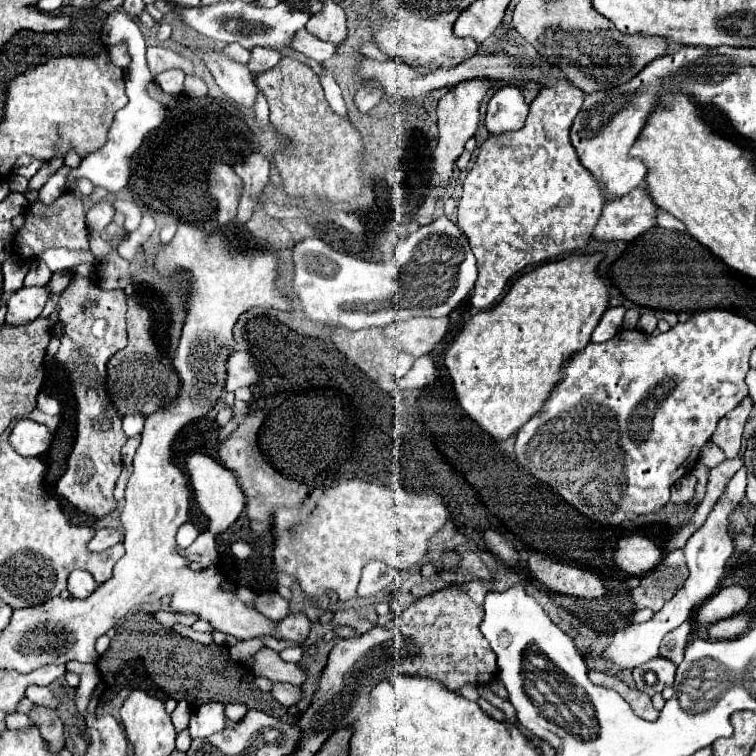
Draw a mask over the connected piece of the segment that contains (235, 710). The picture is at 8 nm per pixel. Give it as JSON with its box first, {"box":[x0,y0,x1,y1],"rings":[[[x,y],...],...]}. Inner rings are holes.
{"box":[225,703,247,721],"rings":[[[229,703],[229,705],[225,705],[225,715],[231,719],[231,721],[239,721],[239,719],[243,719],[243,715],[247,713],[247,707],[243,705],[243,703]]]}

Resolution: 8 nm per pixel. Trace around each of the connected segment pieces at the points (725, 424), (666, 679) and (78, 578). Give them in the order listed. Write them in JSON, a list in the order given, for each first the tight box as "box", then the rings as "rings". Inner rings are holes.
[{"box":[711,397,753,457],"rings":[[[745,397],[739,403],[737,409],[733,409],[729,415],[725,415],[719,421],[719,425],[717,425],[711,441],[725,451],[725,457],[735,457],[739,453],[743,425],[745,425],[751,409],[753,409],[753,401],[751,401],[751,397]]]},{"box":[637,657,677,693],"rings":[[[657,657],[657,659],[653,659],[651,663],[641,665],[641,667],[637,669],[639,685],[643,685],[643,687],[647,689],[647,693],[655,693],[655,689],[657,689],[657,691],[663,691],[663,687],[665,687],[665,685],[673,685],[673,679],[675,679],[675,669],[677,669],[677,667],[675,667],[671,661]],[[647,671],[653,671],[653,673],[657,675],[657,681],[655,681],[655,685],[657,685],[657,687],[655,687],[655,685],[647,685],[647,683],[645,683],[643,675],[645,675]]]},{"box":[69,569,99,597],"rings":[[[75,569],[71,575],[69,575],[69,593],[73,597],[89,597],[95,589],[99,587],[99,583],[87,573],[87,571],[81,571],[81,569]]]}]

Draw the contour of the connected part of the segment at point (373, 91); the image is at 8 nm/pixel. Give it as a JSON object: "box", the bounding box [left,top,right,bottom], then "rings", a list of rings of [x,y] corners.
{"box":[355,85,383,113],"rings":[[[363,85],[359,91],[357,91],[357,95],[355,95],[355,105],[357,105],[357,109],[361,111],[361,113],[367,113],[367,111],[371,111],[377,103],[379,103],[379,99],[383,97],[383,93],[381,93],[381,89],[377,89],[377,87],[373,87],[373,85]]]}

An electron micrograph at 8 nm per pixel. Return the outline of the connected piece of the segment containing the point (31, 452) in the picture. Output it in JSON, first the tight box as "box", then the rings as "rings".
{"box":[9,419,51,457],"rings":[[[19,419],[9,435],[9,445],[23,457],[37,457],[51,445],[51,433],[45,425],[31,419]]]}

